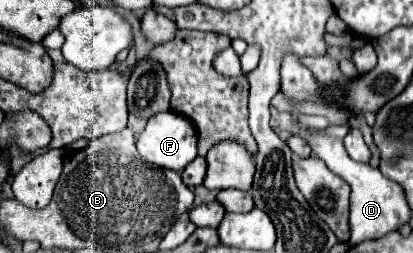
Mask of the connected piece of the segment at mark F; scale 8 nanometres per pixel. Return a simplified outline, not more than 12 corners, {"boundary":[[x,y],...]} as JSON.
{"boundary":[[153,116],[137,140],[141,158],[179,172],[197,156],[189,120]]}

